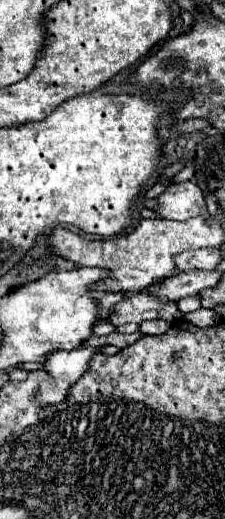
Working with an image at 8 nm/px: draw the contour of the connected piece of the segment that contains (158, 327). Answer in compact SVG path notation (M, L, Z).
M161 319L143 321L139 325L139 333L143 333L143 335L163 335L163 333L167 333L167 329L169 329L169 323L161 321Z

